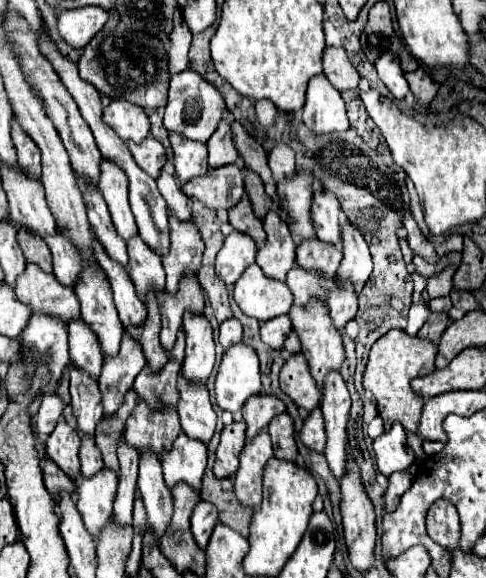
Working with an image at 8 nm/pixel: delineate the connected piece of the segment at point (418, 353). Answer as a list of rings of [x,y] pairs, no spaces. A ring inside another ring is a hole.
[[[391,329],[373,345],[365,375],[363,375],[363,387],[371,391],[373,397],[377,399],[377,409],[385,421],[385,429],[389,429],[397,421],[407,431],[417,431],[421,409],[423,409],[423,399],[411,391],[409,383],[415,377],[433,373],[435,357],[437,357],[437,345],[433,345],[431,341],[419,339],[419,337],[409,337],[403,329]]]

